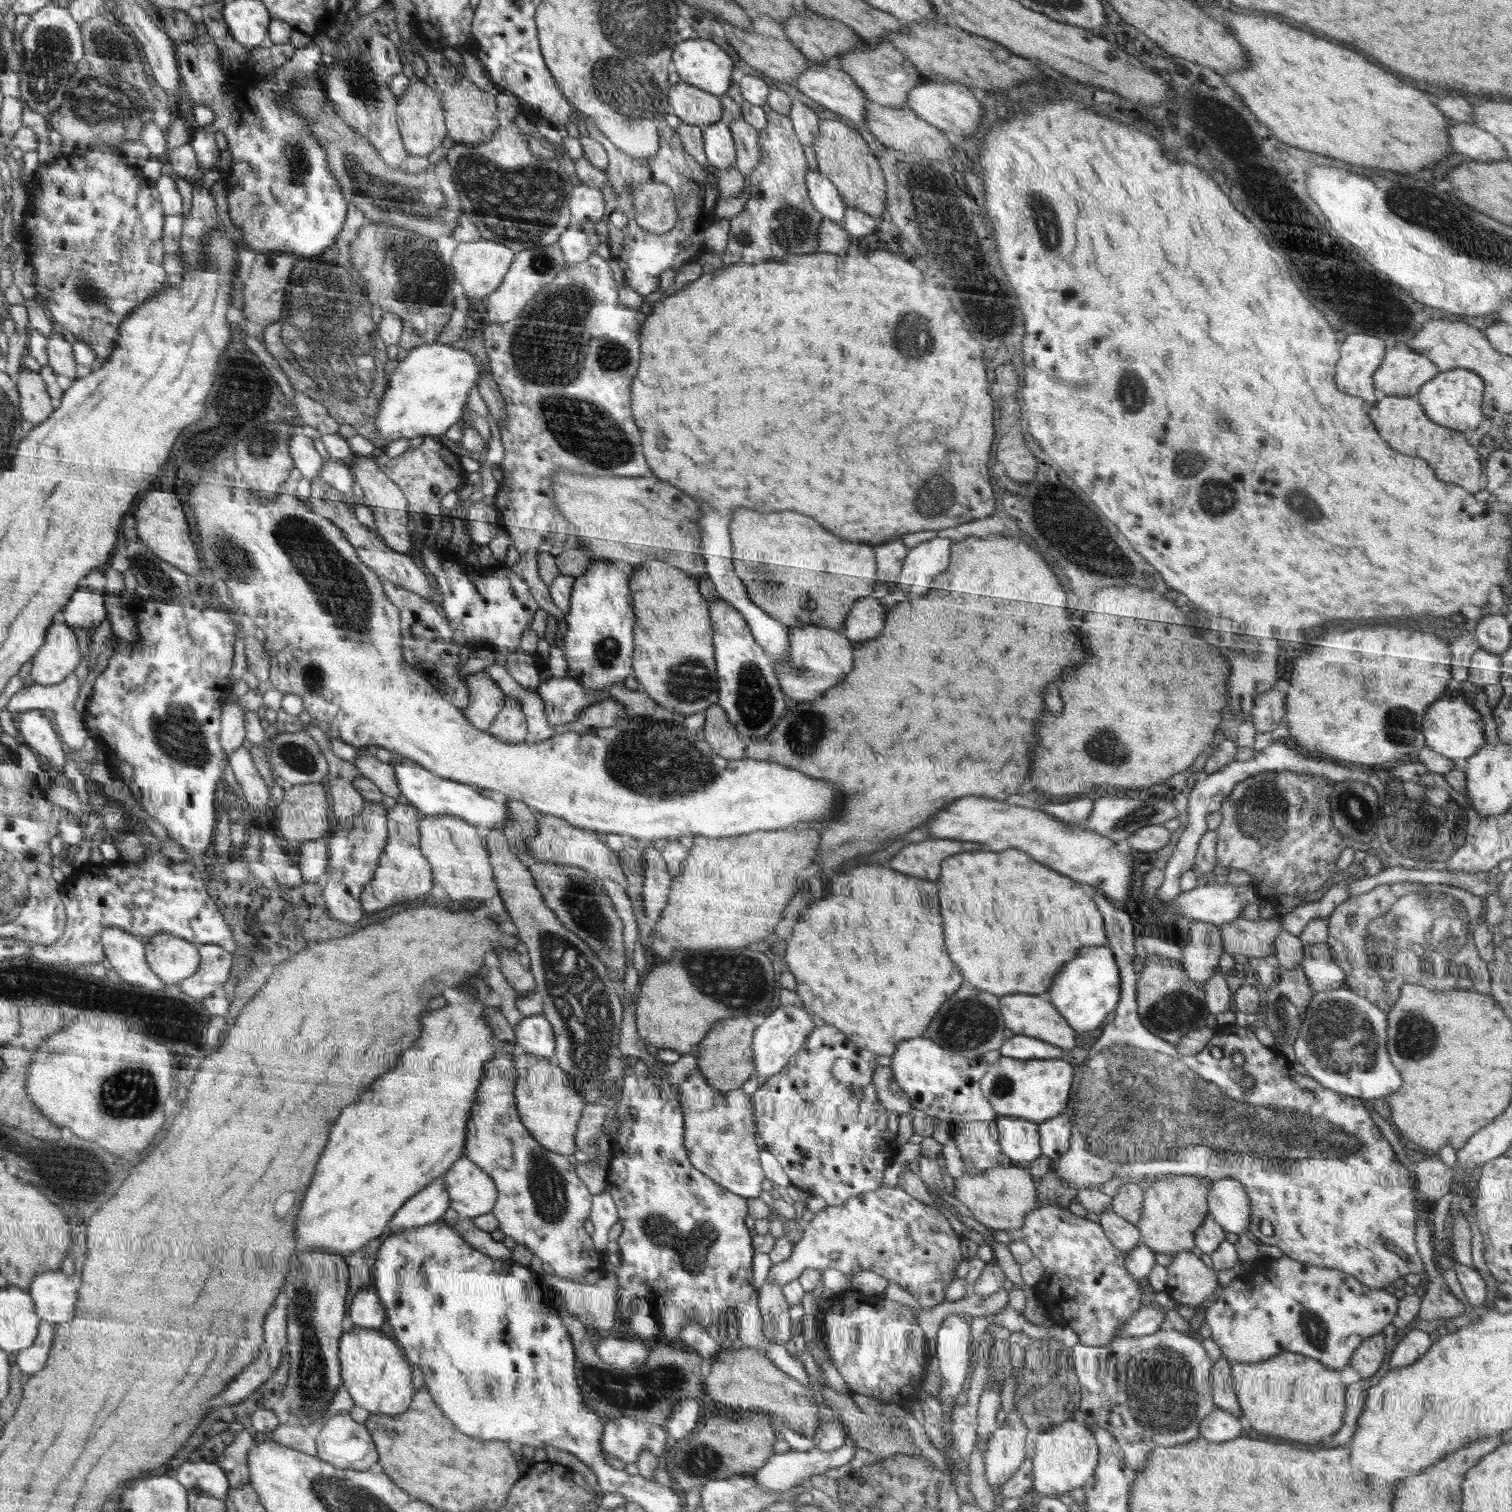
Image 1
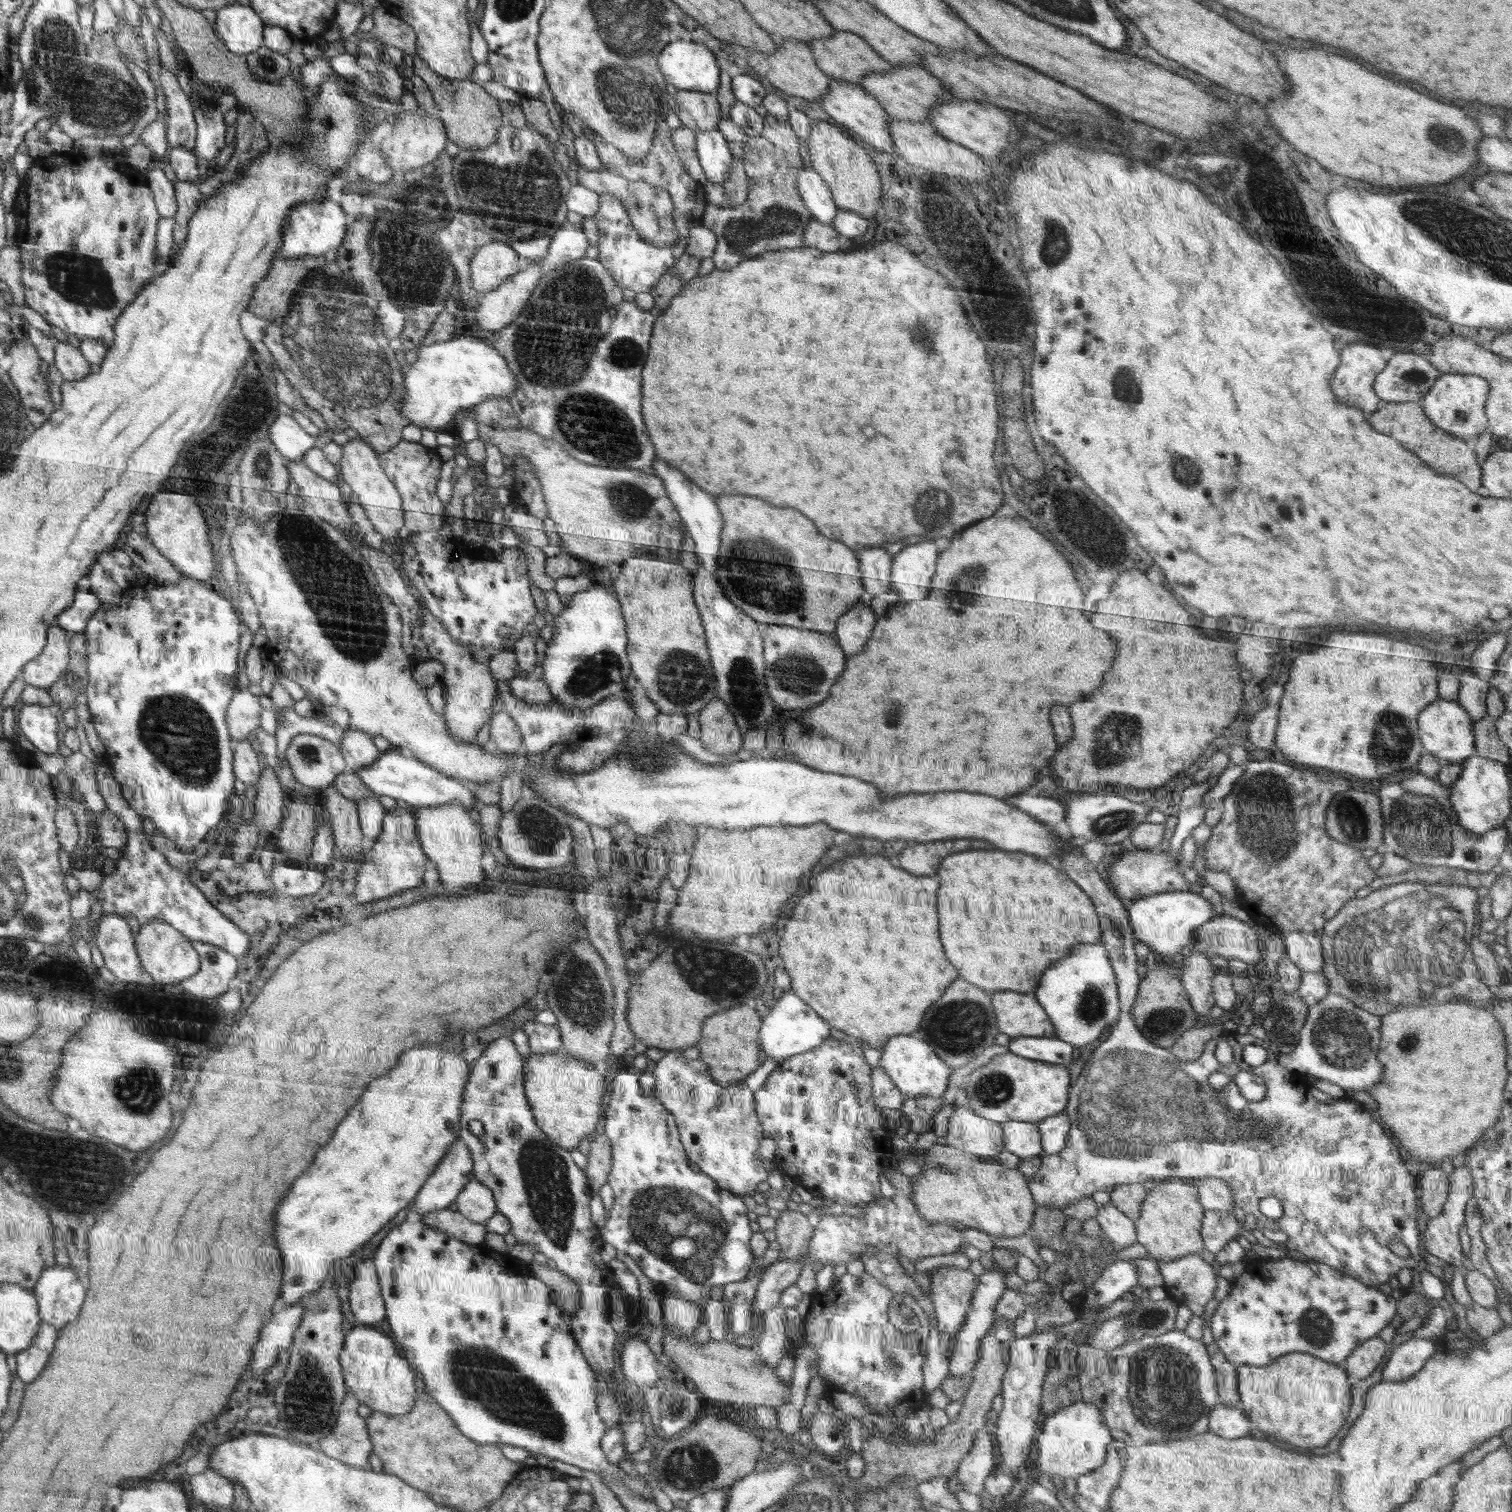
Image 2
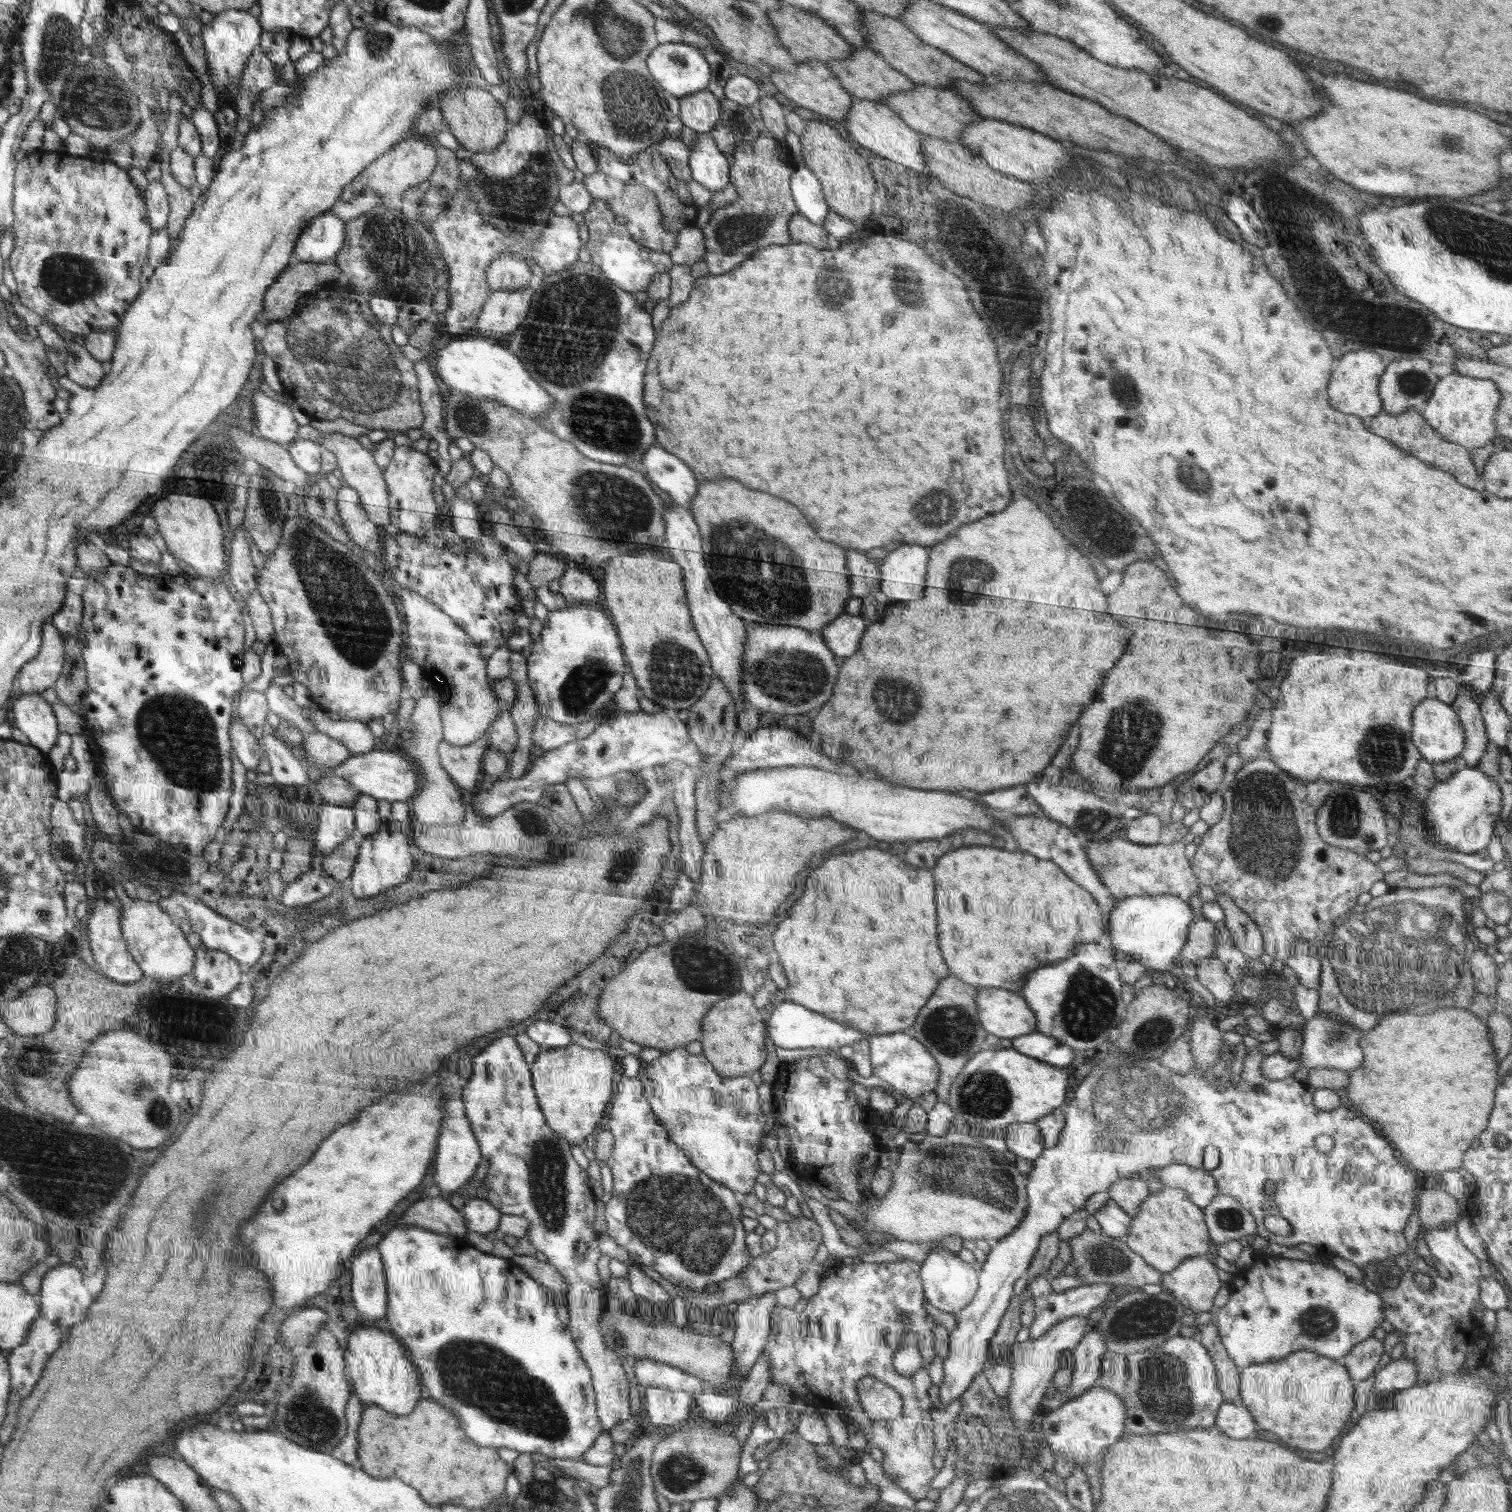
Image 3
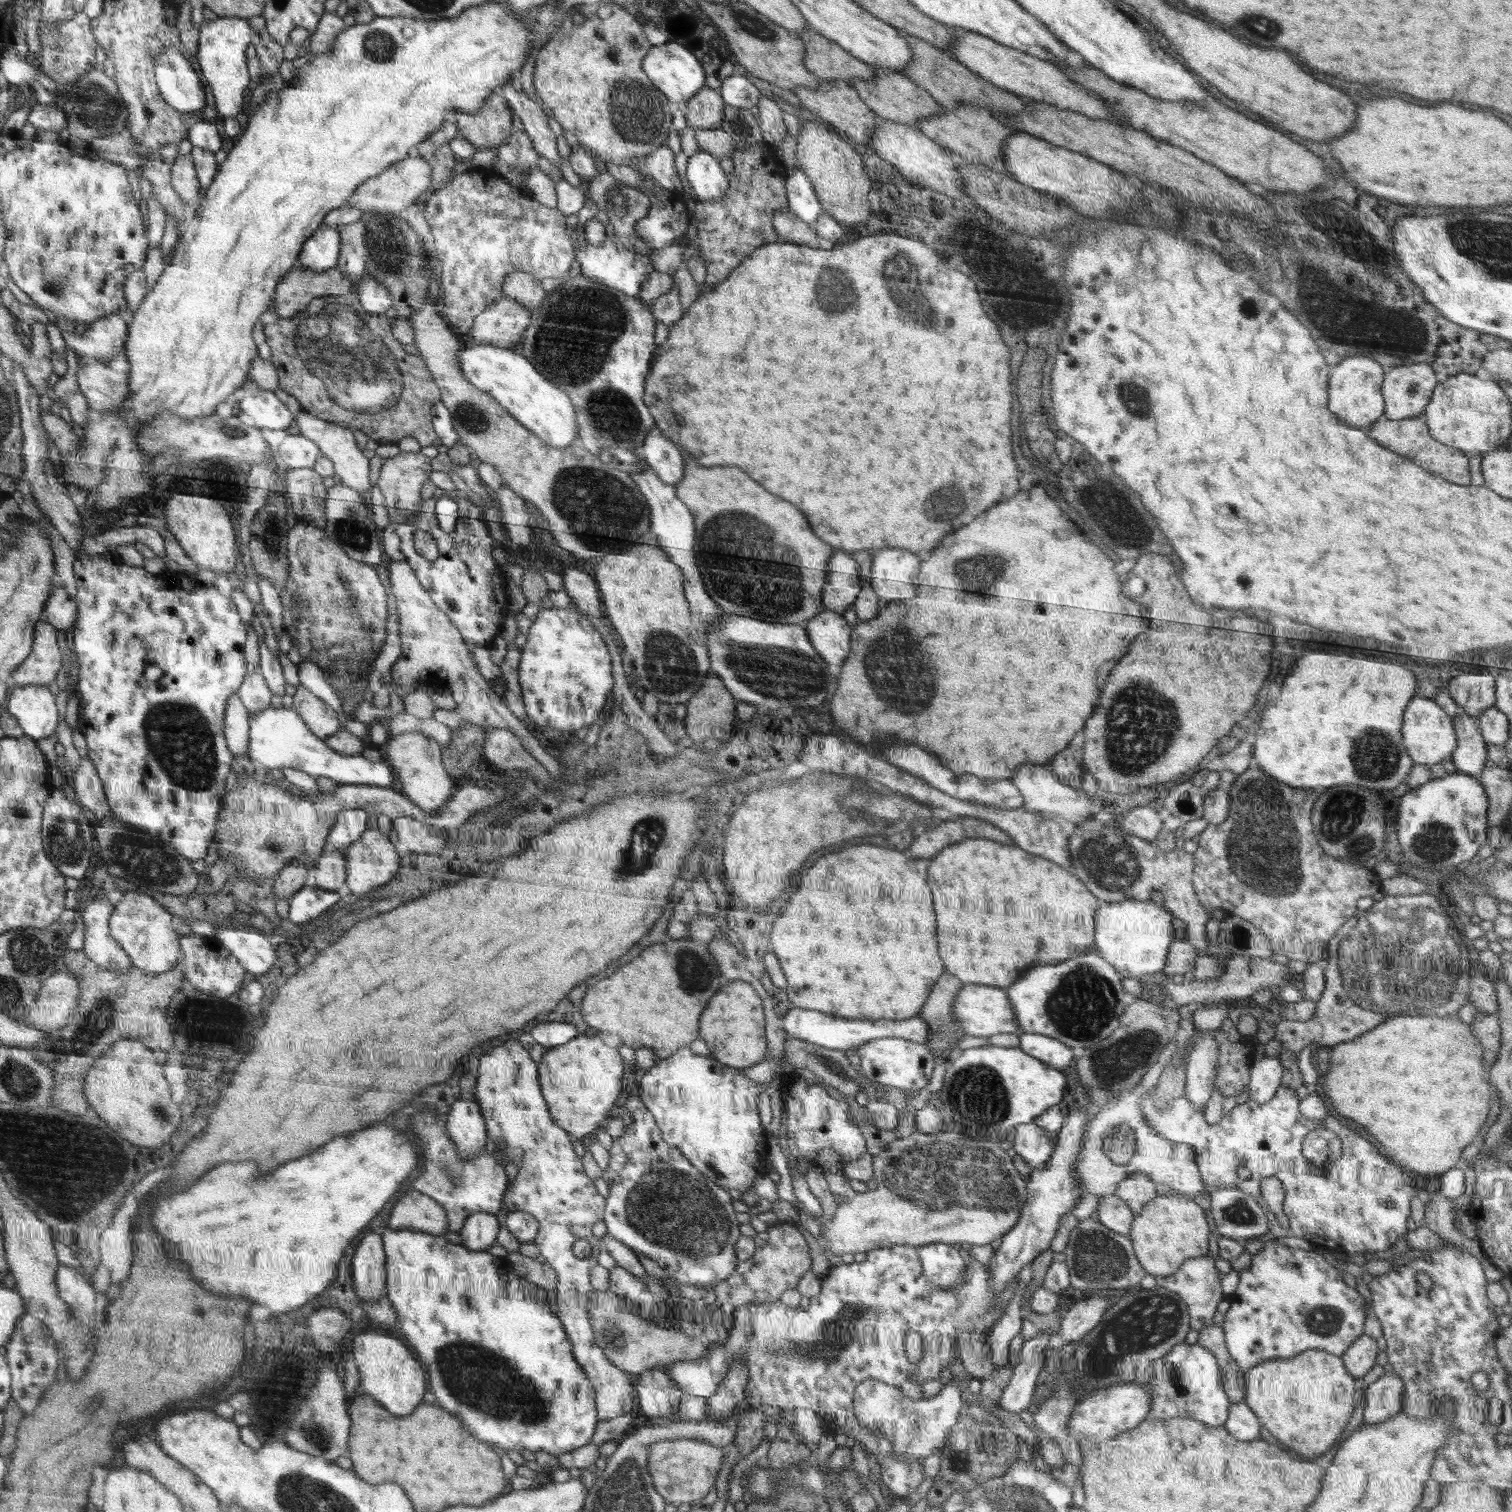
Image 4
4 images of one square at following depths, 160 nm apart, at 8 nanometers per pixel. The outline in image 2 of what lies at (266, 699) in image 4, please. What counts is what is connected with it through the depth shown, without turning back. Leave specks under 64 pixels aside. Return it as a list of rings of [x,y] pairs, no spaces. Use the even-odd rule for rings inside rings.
[[[241,688],[235,698],[231,699],[228,709],[227,721],[234,741],[250,738],[260,726],[260,713],[262,706],[258,697],[251,694],[248,689]]]

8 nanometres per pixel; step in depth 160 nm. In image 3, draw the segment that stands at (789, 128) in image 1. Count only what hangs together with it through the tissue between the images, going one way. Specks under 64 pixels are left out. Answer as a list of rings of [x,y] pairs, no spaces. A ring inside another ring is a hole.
[[[768,130],[754,141],[739,142],[731,177],[737,197],[730,204],[714,210],[709,225],[702,228],[706,247],[704,257],[710,275],[720,276],[738,268],[767,246],[792,242],[790,220],[799,212],[791,194],[791,177],[797,165],[790,154],[787,144],[768,134]]]

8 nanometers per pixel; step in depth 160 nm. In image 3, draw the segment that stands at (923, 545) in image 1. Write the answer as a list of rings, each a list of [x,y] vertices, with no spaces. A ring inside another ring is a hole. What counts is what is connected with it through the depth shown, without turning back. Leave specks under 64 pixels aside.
[[[902,544],[900,548],[891,548],[890,554],[881,563],[881,590],[892,602],[911,601],[922,598],[926,588],[925,578],[928,572],[928,562],[930,548],[918,546],[918,544]]]

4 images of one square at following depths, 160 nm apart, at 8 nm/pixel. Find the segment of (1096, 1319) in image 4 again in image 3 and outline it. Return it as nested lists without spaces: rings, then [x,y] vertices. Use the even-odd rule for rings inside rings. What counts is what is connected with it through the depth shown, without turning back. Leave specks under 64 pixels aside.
[[[1089,1315],[1075,1316],[1056,1324],[1038,1340],[1016,1342],[1011,1346],[1012,1382],[1007,1397],[1011,1415],[1019,1435],[1023,1435],[1026,1430],[1029,1430],[1030,1424],[1034,1420],[1034,1415],[1041,1408],[1040,1399],[1044,1396],[1046,1388],[1048,1388],[1055,1372],[1059,1369],[1063,1351],[1068,1348],[1073,1349],[1081,1342],[1082,1337],[1090,1328]],[[1013,1356],[1015,1357],[1015,1362],[1013,1361]]]

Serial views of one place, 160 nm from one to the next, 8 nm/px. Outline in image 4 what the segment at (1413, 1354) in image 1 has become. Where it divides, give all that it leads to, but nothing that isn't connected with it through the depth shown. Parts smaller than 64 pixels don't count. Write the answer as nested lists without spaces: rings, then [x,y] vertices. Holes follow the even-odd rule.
[[[1395,1372],[1385,1373],[1364,1388],[1366,1399],[1363,1408],[1365,1424],[1380,1424],[1388,1418],[1398,1414],[1402,1405],[1404,1394],[1403,1382]]]

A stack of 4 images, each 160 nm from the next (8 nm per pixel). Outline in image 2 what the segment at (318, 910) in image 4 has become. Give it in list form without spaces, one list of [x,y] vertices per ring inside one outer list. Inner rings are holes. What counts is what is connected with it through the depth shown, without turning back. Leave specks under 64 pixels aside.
[[[276,853],[274,868],[269,874],[280,892],[292,896],[316,894],[325,881],[323,869],[312,870],[302,867],[301,863],[290,863],[279,853]]]

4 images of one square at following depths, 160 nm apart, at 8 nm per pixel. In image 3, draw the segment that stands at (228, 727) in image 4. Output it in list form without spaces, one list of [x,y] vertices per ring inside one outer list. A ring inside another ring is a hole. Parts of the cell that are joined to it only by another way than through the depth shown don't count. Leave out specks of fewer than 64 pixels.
[[[240,717],[232,719],[231,739],[238,760],[247,770],[256,771],[262,756],[262,750],[259,747],[260,742],[254,738],[254,735],[248,730],[248,727],[241,721]]]

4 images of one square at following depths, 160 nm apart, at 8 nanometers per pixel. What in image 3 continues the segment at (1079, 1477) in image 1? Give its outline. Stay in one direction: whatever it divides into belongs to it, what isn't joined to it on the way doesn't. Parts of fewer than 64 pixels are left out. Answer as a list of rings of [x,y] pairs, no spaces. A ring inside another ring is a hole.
[[[1094,1386],[1087,1389],[1079,1397],[1059,1405],[1057,1408],[1046,1411],[1042,1421],[1041,1436],[1051,1450],[1055,1458],[1064,1459],[1074,1464],[1097,1464],[1102,1462],[1103,1452],[1108,1446],[1116,1444],[1125,1434],[1126,1409],[1124,1401],[1119,1394],[1113,1393],[1100,1386]]]

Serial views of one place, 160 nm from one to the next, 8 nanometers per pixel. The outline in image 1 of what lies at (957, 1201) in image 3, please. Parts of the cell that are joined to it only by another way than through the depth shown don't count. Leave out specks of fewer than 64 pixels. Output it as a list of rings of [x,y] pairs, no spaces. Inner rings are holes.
[[[1011,1164],[1008,1168],[994,1168],[972,1176],[965,1173],[954,1182],[953,1196],[970,1209],[972,1216],[994,1233],[1005,1230],[1018,1234],[1026,1215],[1037,1207],[1037,1182],[1032,1179],[1025,1165]]]

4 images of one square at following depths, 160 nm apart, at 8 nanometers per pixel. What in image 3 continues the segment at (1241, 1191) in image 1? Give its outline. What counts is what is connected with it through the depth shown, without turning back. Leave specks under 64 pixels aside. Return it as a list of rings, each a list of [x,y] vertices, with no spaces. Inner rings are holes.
[[[1166,1165],[1160,1169],[1152,1169],[1147,1176],[1162,1182],[1164,1187],[1177,1187],[1188,1193],[1189,1199],[1200,1208],[1208,1206],[1212,1199],[1220,1193],[1218,1183],[1209,1171],[1196,1169],[1190,1165]]]

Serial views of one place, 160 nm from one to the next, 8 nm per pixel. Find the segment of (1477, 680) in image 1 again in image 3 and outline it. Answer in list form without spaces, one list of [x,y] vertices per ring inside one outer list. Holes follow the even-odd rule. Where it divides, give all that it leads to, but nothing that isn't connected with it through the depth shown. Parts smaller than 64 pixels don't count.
[[[1461,684],[1456,701],[1451,705],[1464,729],[1465,747],[1459,756],[1464,758],[1468,767],[1479,765],[1490,741],[1486,734],[1480,705],[1480,697],[1467,684]]]

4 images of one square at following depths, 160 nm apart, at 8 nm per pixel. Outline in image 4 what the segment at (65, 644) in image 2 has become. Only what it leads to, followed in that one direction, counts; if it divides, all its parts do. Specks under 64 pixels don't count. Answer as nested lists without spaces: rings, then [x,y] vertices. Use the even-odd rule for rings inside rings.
[[[45,620],[38,623],[32,652],[15,670],[14,684],[50,684],[56,678],[58,670],[62,668],[62,654],[56,640],[56,630]]]

